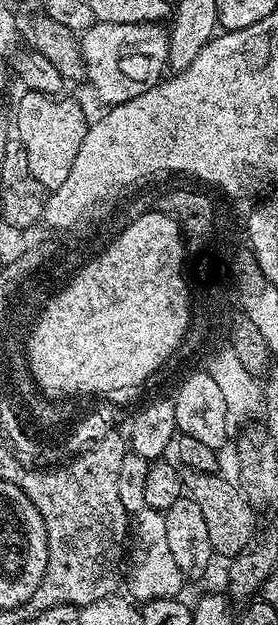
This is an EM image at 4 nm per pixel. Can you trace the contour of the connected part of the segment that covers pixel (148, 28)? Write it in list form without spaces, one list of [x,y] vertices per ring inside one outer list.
[[[96,21],[91,27],[79,34],[78,40],[80,43],[80,50],[82,51],[82,59],[84,60],[84,71],[87,84],[92,84],[93,91],[105,101],[105,106],[111,107],[114,105],[121,105],[130,99],[134,99],[138,95],[142,95],[150,87],[160,84],[162,78],[165,76],[166,70],[168,69],[168,32],[169,30],[165,28],[163,24],[153,23],[151,21],[138,23],[137,25],[134,23],[106,23],[105,21]]]

